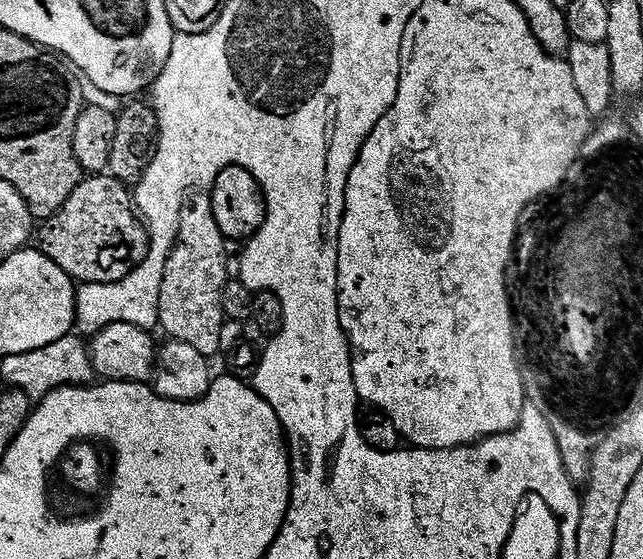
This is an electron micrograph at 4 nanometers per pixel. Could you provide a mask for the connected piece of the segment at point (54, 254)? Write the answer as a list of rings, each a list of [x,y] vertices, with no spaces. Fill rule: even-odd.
[[[88,174],[70,198],[39,225],[39,251],[49,256],[73,281],[86,284],[118,282],[148,253],[148,230],[140,219],[129,185],[107,174]]]

